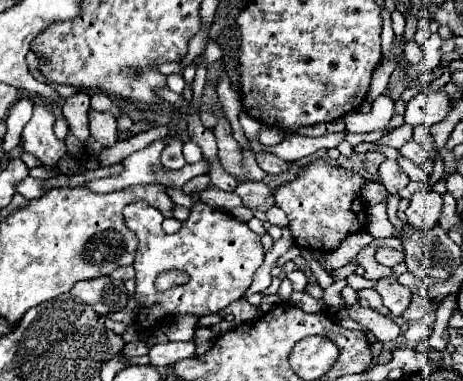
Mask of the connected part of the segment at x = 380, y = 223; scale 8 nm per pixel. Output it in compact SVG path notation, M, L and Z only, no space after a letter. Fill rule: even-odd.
M376 204L368 210L368 226L366 226L366 232L370 232L374 238L380 238L380 236L396 236L400 230L396 230L388 216L386 216L386 204Z

